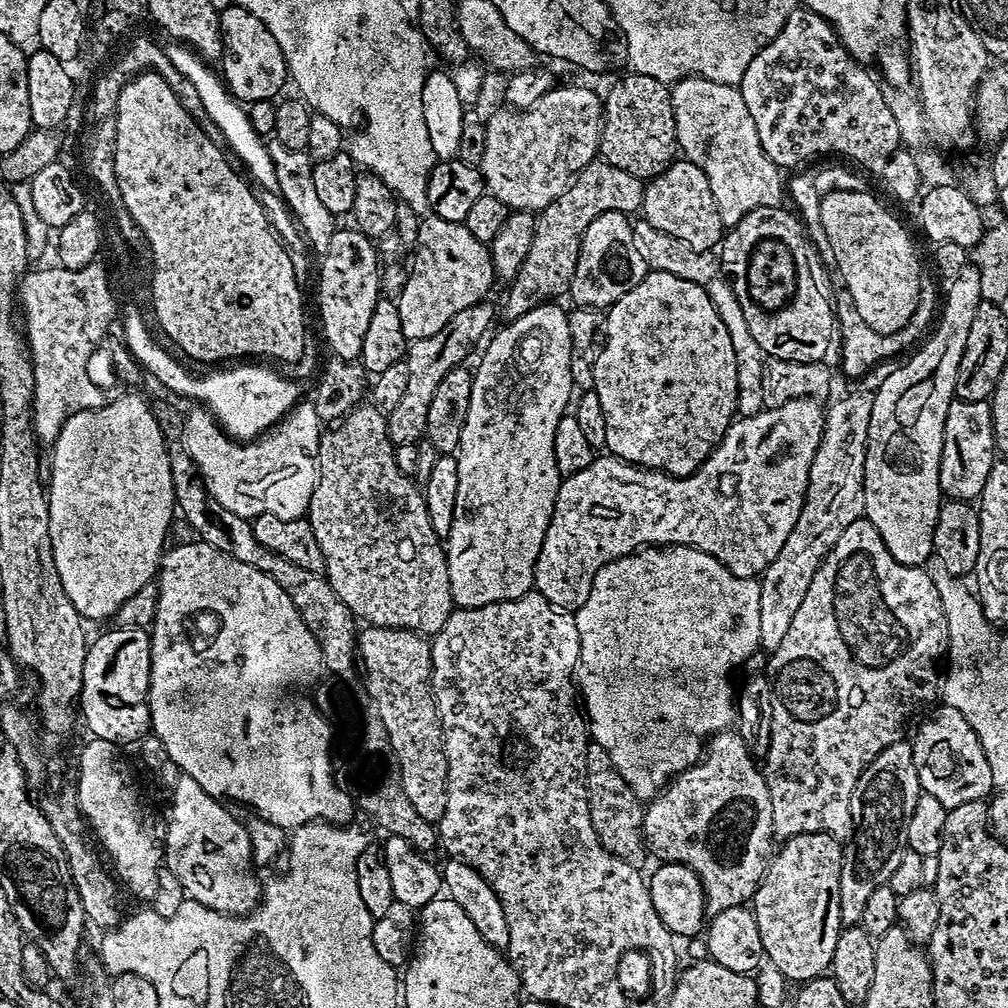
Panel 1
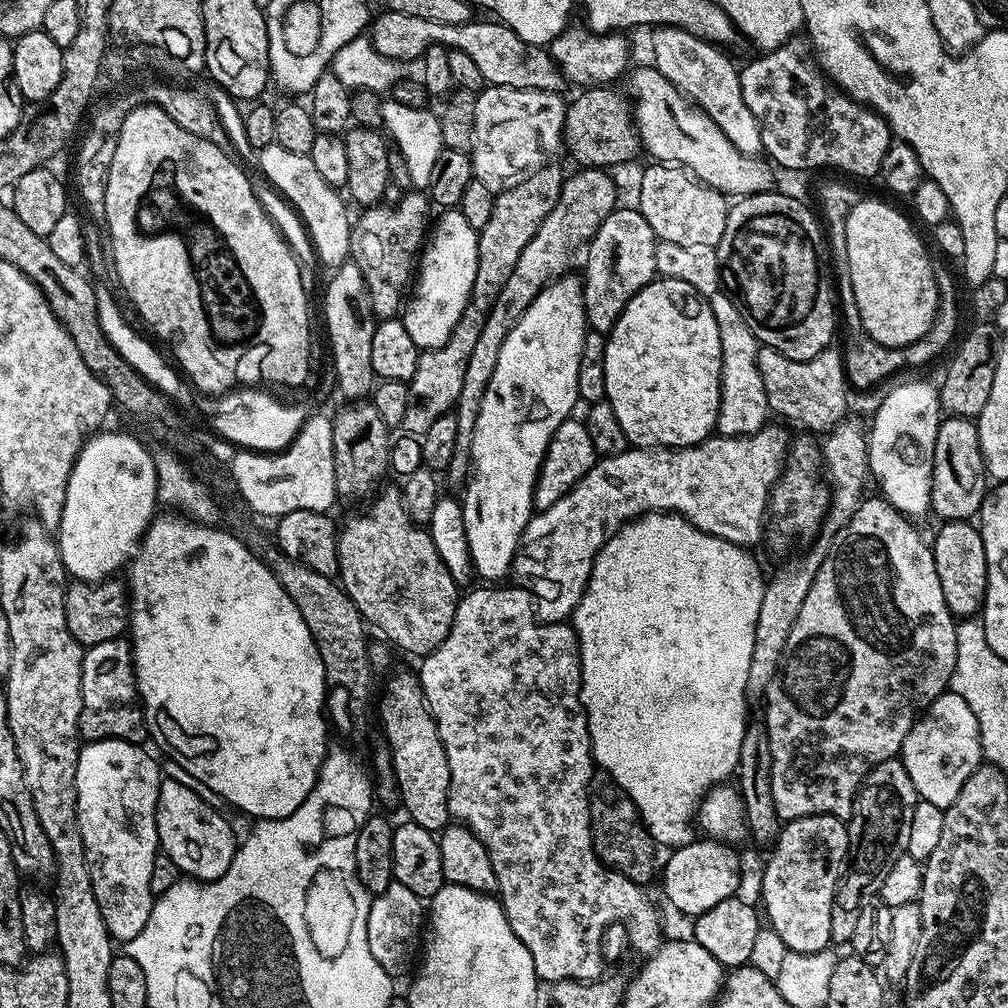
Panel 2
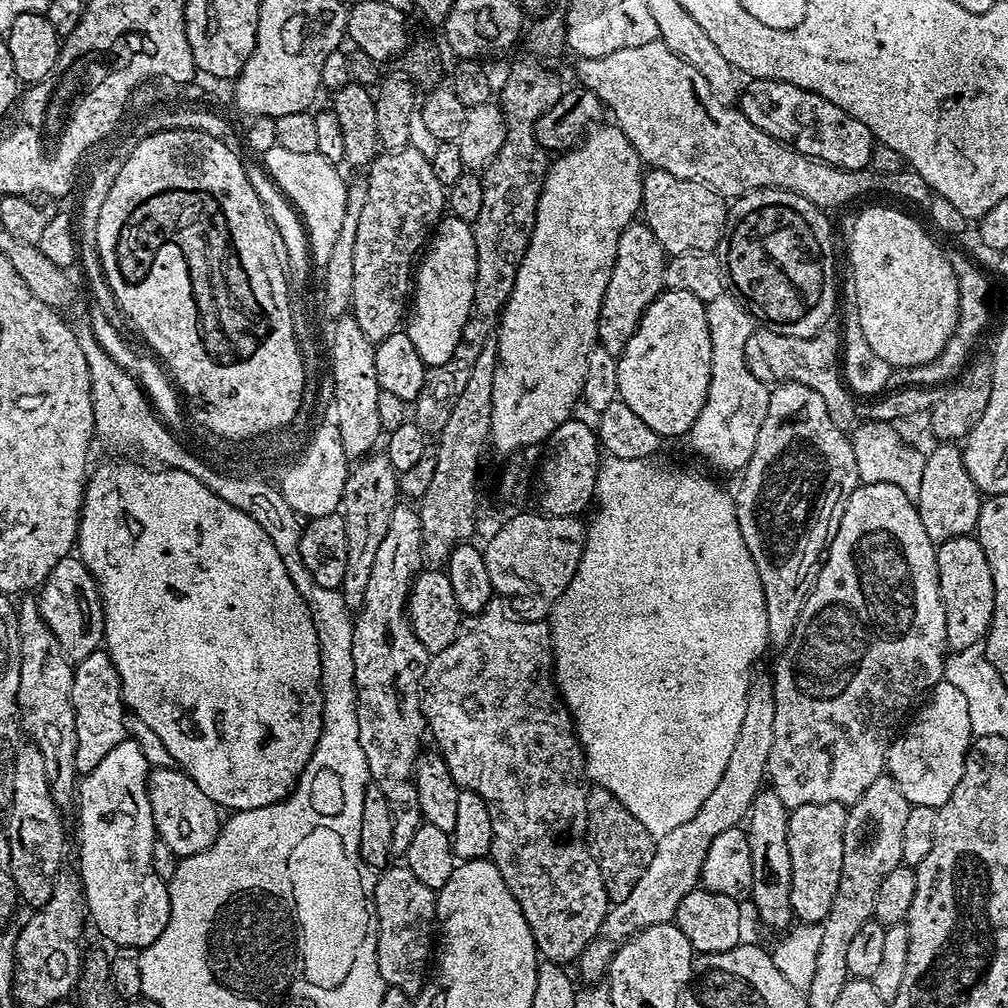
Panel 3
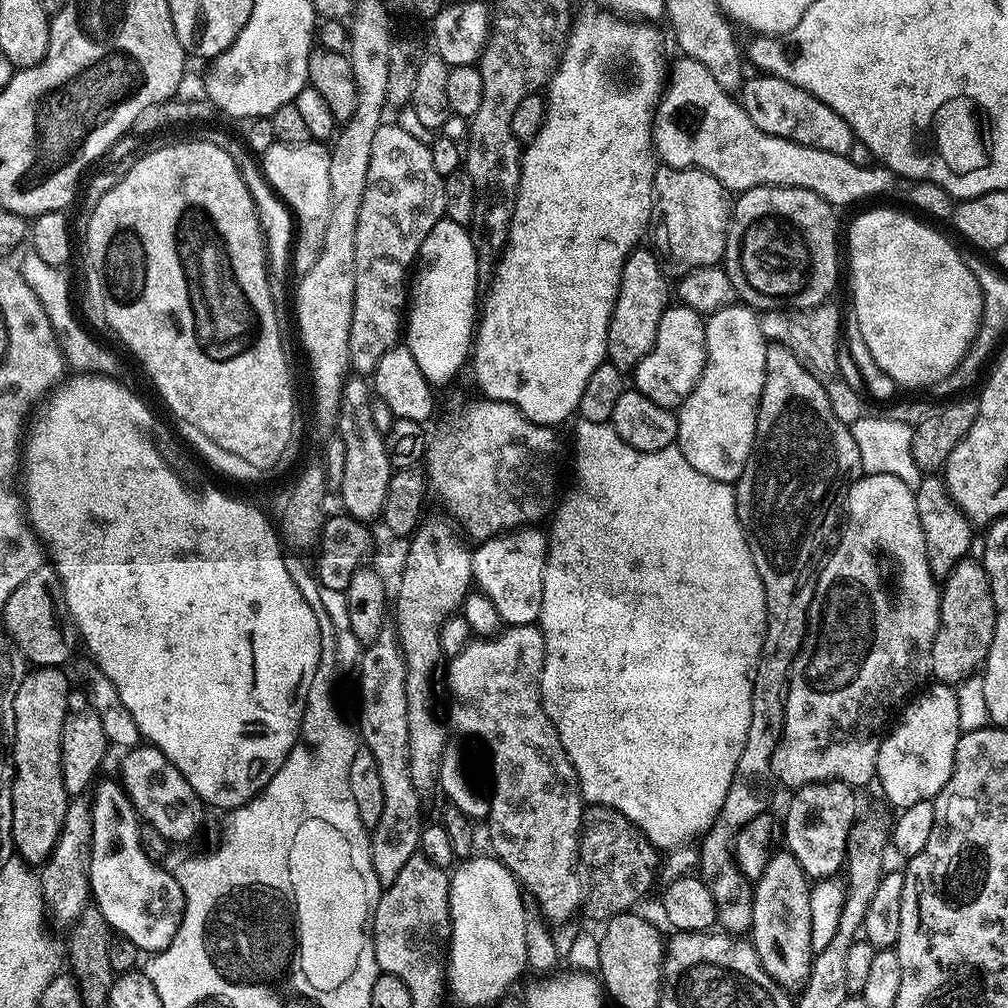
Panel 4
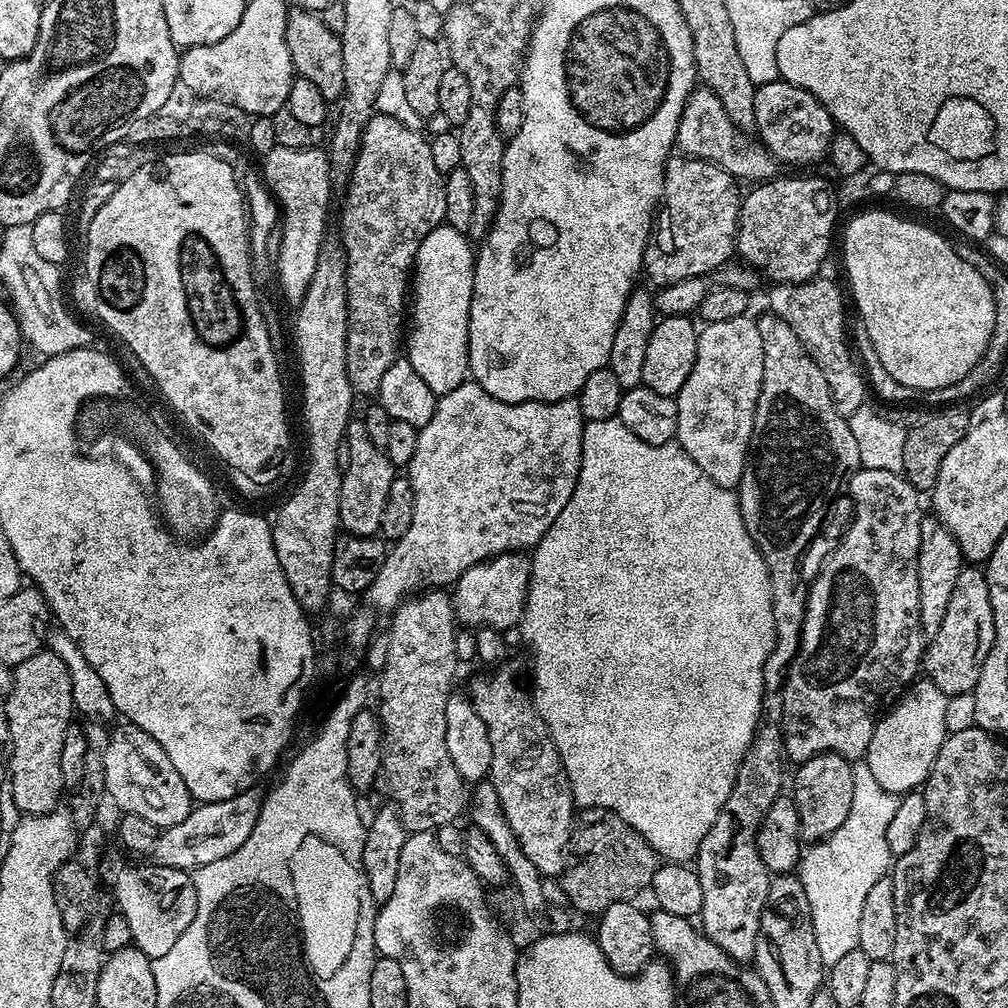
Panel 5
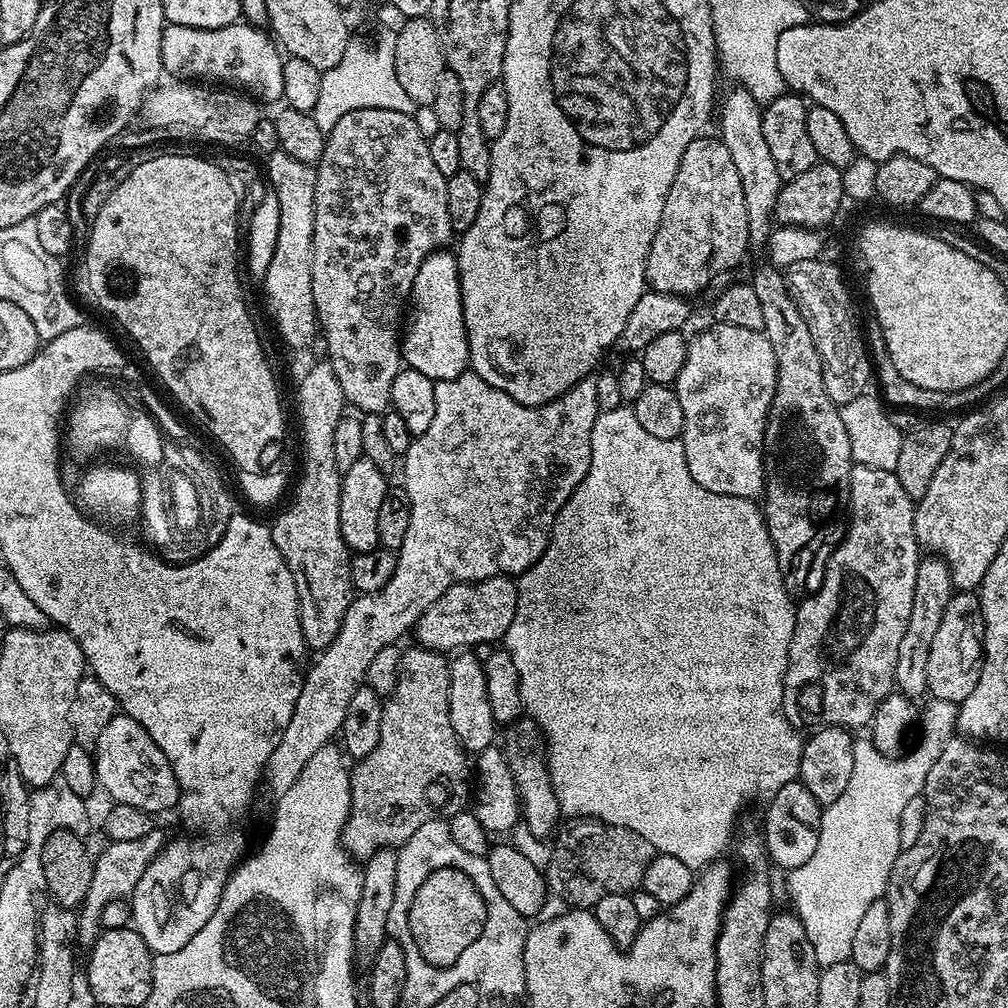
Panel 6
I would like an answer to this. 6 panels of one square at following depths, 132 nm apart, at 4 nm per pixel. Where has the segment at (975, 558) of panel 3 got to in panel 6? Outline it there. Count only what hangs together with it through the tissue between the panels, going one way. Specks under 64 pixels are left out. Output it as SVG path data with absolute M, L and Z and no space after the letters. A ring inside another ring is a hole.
M957 591L950 598L950 606L944 608L942 623L930 642L930 654L926 658L927 695L934 700L945 700L959 705L970 698L984 665L984 619L980 597L975 591Z

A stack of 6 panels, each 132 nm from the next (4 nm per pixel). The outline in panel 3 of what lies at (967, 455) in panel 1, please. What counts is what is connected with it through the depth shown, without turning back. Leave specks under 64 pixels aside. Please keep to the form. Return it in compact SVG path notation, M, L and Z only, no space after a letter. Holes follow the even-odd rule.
M940 442L937 448L924 457L922 466L922 490L915 501L922 526L930 534L932 543L939 546L950 538L970 536L976 531L982 493L974 486L964 465L963 451L955 443Z

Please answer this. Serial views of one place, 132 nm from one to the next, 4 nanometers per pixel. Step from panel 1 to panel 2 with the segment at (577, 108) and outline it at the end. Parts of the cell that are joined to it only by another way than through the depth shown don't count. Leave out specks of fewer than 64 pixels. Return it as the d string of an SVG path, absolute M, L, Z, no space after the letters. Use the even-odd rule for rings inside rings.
M487 85L476 97L474 110L474 142L469 152L473 177L489 187L491 192L501 193L520 177L543 167L563 149L567 101L557 92L538 91L536 88L498 87Z

